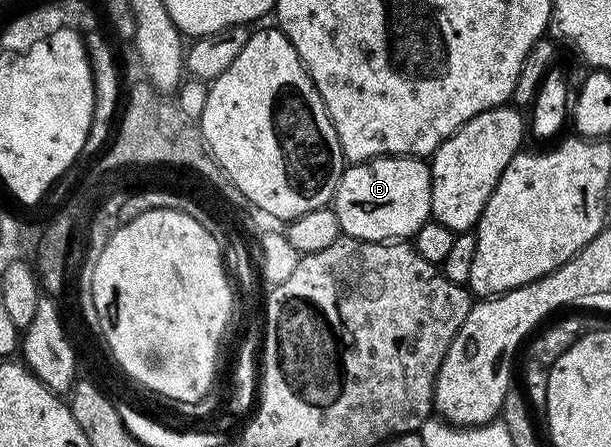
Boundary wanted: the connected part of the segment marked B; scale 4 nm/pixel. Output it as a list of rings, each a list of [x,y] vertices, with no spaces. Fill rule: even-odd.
[[[385,155],[345,166],[336,186],[334,210],[341,232],[367,243],[408,241],[432,214],[432,168],[423,158]]]

